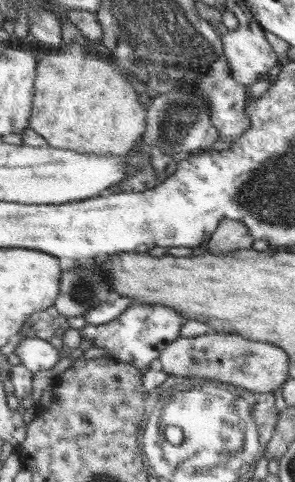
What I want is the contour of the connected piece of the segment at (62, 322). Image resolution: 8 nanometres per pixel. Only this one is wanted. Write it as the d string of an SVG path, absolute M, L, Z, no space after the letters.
M52 305L47 310L31 315L18 334L24 334L27 338L36 337L47 341L57 341L70 329L68 319L59 314Z

